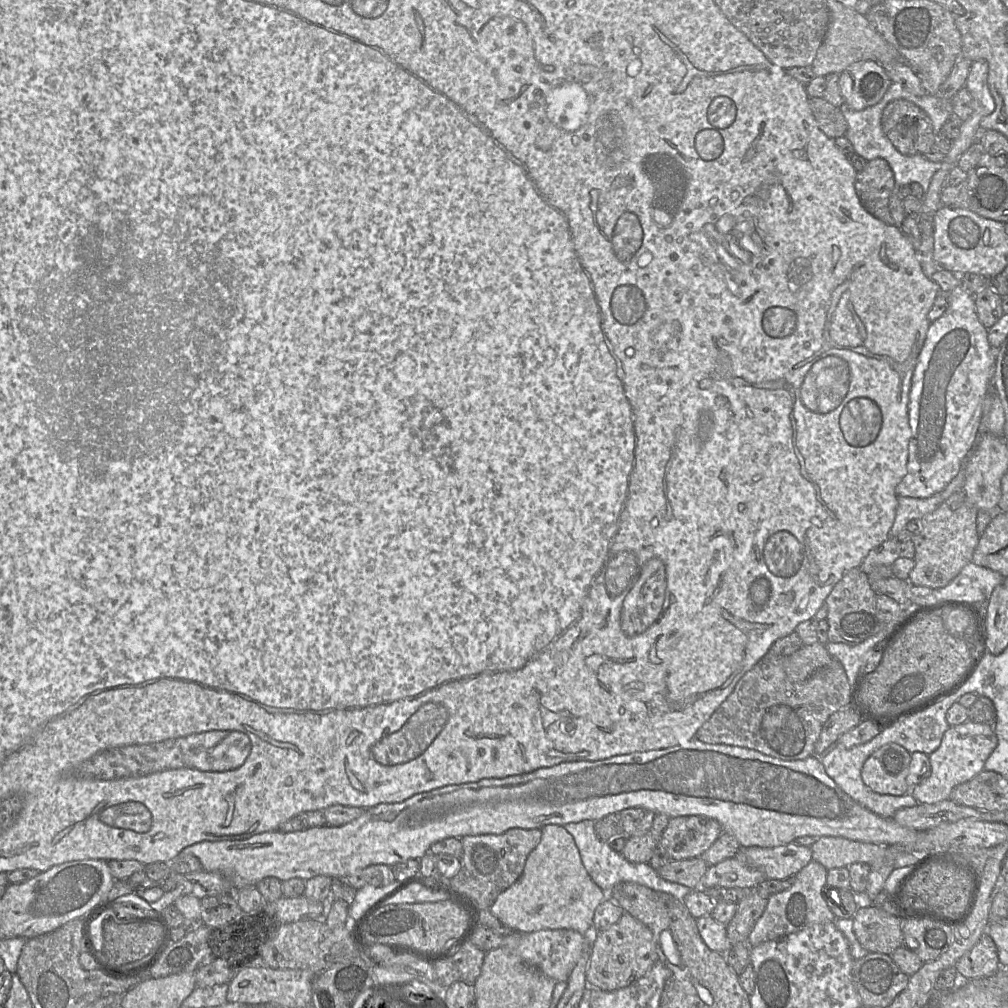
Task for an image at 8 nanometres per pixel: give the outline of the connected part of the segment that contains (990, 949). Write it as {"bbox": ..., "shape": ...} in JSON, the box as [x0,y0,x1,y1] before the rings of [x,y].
{"bbox":[956,934,1000,981],"shape":[[[983,934],[973,948],[956,963],[961,981],[980,980],[993,976],[1000,968],[997,947],[988,934]]]}

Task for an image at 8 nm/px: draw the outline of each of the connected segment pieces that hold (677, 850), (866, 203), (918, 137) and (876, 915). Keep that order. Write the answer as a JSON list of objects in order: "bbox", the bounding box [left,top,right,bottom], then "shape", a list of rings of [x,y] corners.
[{"bbox":[659,816,723,860],"shape":[[[703,816],[670,818],[659,845],[670,860],[700,857],[723,833],[714,819]]]},{"bbox":[855,158,896,225],"shape":[[[875,158],[866,162],[864,168],[856,174],[855,190],[867,212],[888,225],[894,225],[889,210],[889,201],[891,195],[895,193],[896,183],[891,166],[885,159]]]},{"bbox":[881,99,934,155],"shape":[[[897,99],[886,105],[881,117],[883,133],[903,155],[925,155],[934,145],[929,116],[914,103]]]},{"bbox":[853,897,903,955],"shape":[[[860,897],[860,906],[853,917],[853,930],[861,946],[868,952],[891,955],[903,945],[902,920],[900,915],[894,916],[872,904],[866,904]]]}]

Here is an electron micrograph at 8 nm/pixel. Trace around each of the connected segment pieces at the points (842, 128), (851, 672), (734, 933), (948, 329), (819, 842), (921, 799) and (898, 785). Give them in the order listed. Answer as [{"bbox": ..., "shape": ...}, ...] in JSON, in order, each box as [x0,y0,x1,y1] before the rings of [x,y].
[{"bbox":[809,97,847,138],"shape":[[[809,97],[809,105],[819,129],[829,138],[845,136],[847,123],[842,111],[823,97]]]},{"bbox":[825,629,887,686],"shape":[[[883,629],[875,636],[855,645],[833,643],[830,641],[825,644],[827,651],[833,659],[837,659],[843,665],[850,686],[854,683],[855,676],[861,668],[865,654],[870,651],[886,633],[887,629]]]},{"bbox":[726,889,768,945],"shape":[[[756,889],[746,890],[743,897],[736,903],[734,917],[726,926],[730,945],[747,942],[749,934],[762,916],[768,898],[761,897]]]},{"bbox":[896,284,995,498],"shape":[[[962,284],[945,293],[947,309],[940,318],[931,322],[912,376],[908,404],[911,437],[907,472],[896,486],[897,497],[929,498],[944,490],[963,469],[967,456],[981,434],[984,399],[993,387],[995,348],[989,344],[988,329],[977,316],[974,297]]]},{"bbox":[811,836,886,870],"shape":[[[822,836],[817,838],[811,847],[812,860],[827,870],[848,867],[854,863],[870,866],[884,856],[886,847],[842,837]]]},{"bbox":[911,721,997,804],"shape":[[[966,721],[950,726],[943,735],[940,746],[929,756],[931,774],[918,784],[911,795],[918,803],[934,804],[950,798],[956,786],[965,783],[984,770],[986,760],[997,746],[993,725]]]},{"bbox":[861,743,911,796],"shape":[[[896,743],[881,746],[873,752],[864,762],[861,770],[861,778],[872,791],[893,796],[903,796],[908,793],[906,777],[909,774],[911,754]]]}]

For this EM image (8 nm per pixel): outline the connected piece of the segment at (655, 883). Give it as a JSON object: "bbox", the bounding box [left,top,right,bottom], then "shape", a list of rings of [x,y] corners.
{"bbox":[563,820,695,900],"shape":[[[583,820],[576,823],[563,825],[565,829],[573,836],[576,846],[579,850],[582,863],[592,878],[592,880],[606,893],[611,892],[615,885],[621,882],[634,882],[653,890],[671,894],[679,900],[695,889],[687,886],[669,882],[661,878],[656,870],[649,863],[632,863],[624,858],[622,853],[613,850],[607,842],[602,841],[595,832],[595,821]]]}

